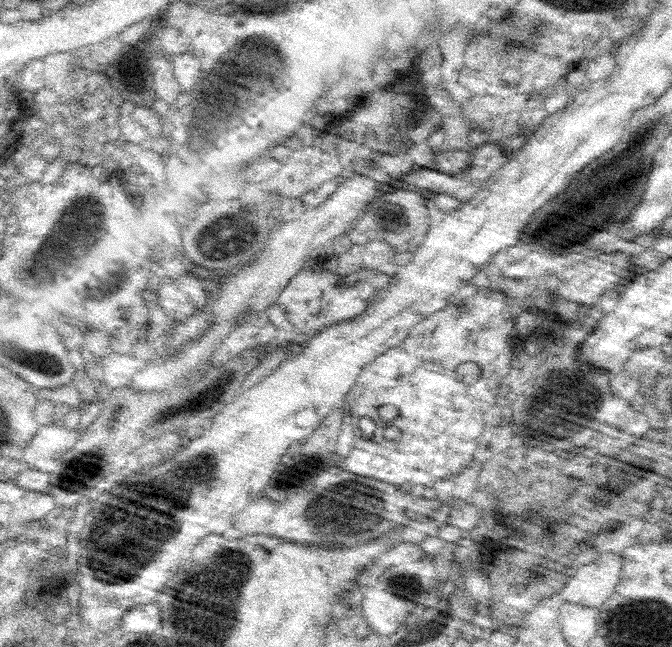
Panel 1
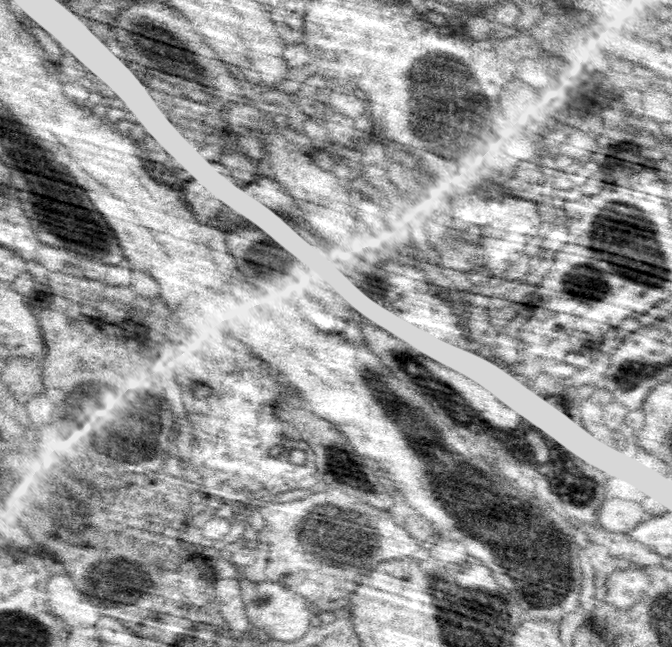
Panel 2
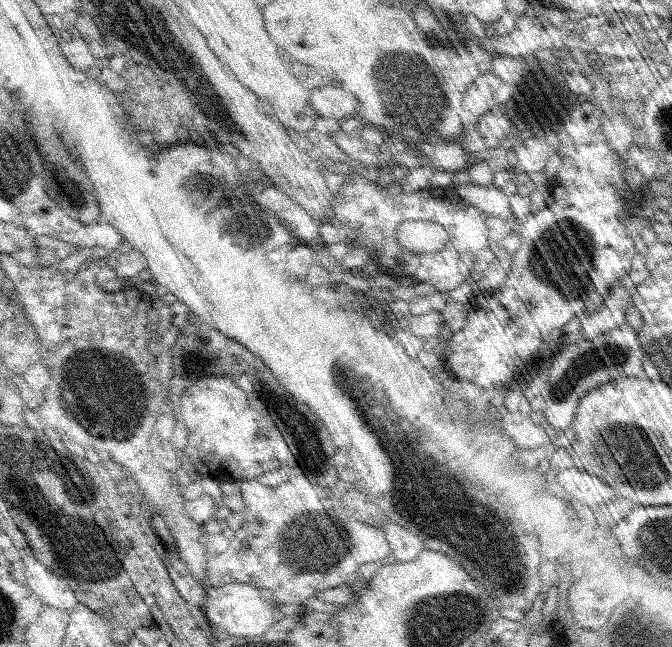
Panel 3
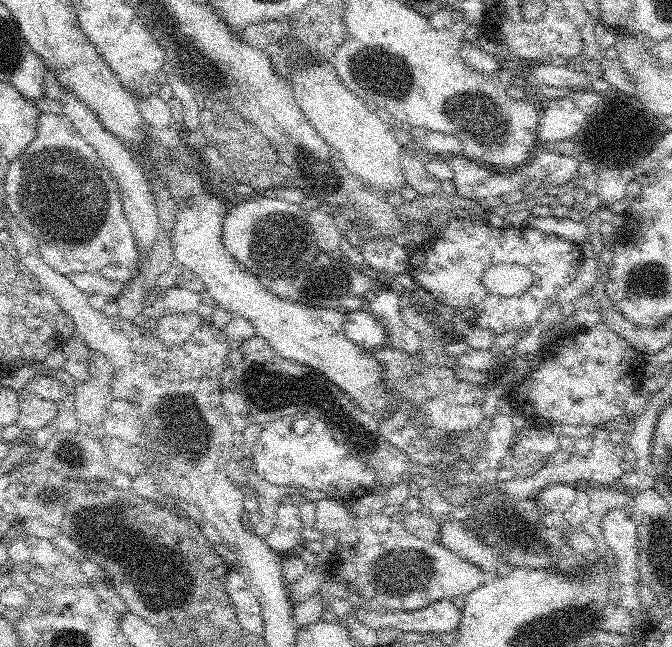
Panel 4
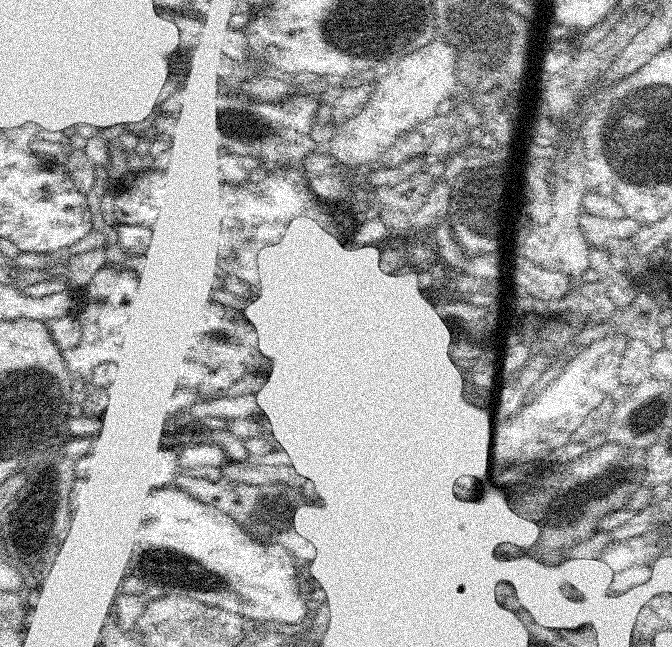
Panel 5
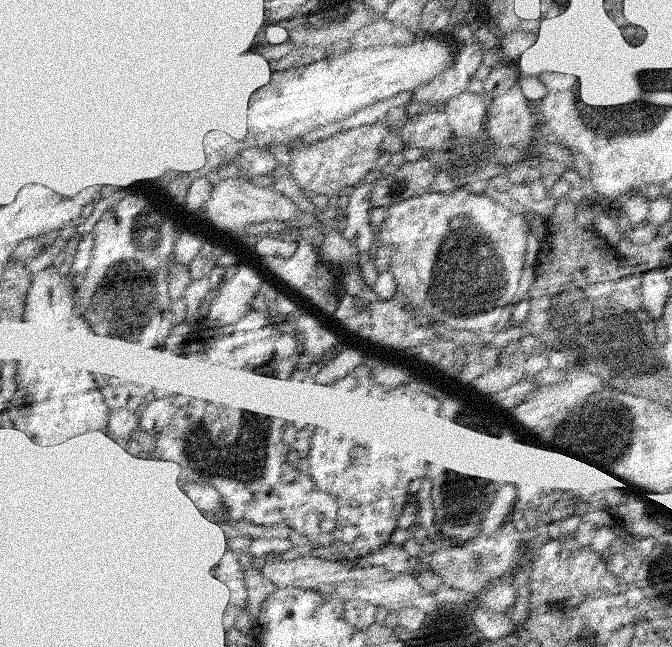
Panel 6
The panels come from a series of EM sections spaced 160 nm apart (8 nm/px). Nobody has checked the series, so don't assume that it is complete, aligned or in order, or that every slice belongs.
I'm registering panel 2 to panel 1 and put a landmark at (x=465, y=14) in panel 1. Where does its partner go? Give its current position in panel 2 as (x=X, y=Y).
(x=221, y=26)

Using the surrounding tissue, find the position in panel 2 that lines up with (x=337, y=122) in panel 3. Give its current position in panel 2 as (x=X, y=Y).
(x=363, y=130)

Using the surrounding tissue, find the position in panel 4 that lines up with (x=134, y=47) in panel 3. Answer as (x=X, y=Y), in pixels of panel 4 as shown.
(x=211, y=98)

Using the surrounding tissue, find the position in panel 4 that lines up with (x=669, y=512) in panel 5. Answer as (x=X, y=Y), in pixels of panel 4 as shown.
(x=59, y=565)

